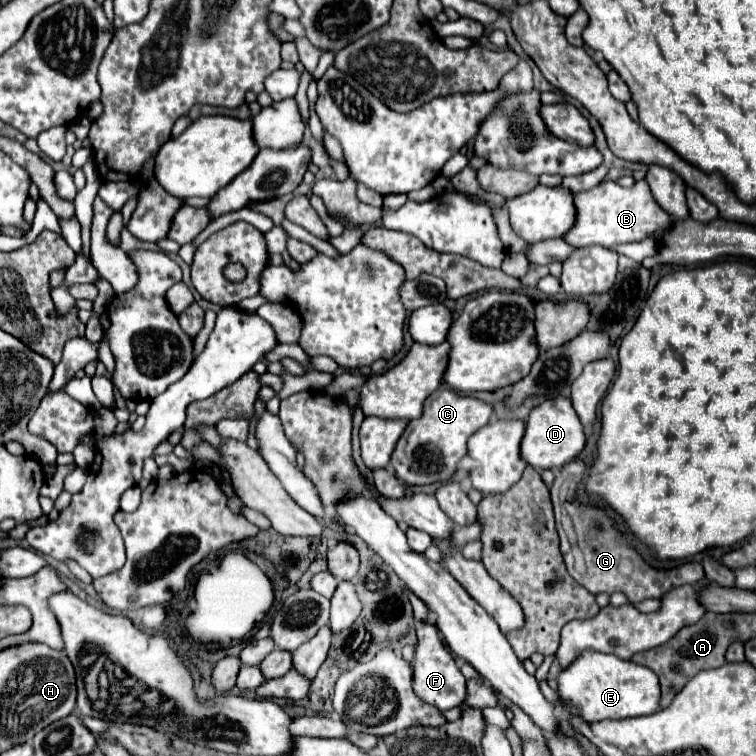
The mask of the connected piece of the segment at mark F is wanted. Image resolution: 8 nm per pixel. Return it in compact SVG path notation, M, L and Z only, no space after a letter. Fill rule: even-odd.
M432 620L418 622L416 632L418 632L418 646L416 646L416 658L412 662L412 666L414 666L414 692L424 702L440 708L442 712L456 708L456 706L464 706L466 678L462 676L460 668L456 666L452 654L444 648L436 624Z

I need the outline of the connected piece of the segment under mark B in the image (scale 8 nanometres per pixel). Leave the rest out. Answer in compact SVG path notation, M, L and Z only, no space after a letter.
M646 180L636 182L630 188L622 188L618 182L600 182L596 188L576 194L578 218L574 228L564 236L569 245L581 248L588 245L602 245L616 248L616 244L636 242L640 238L660 234L674 226L674 220L660 210L658 202L652 198Z

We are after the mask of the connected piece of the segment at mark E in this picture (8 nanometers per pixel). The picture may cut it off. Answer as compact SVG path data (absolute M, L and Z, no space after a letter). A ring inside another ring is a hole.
M586 650L574 664L562 670L558 676L558 694L562 700L572 700L574 712L580 714L586 722L604 718L622 720L660 710L660 682L652 670L634 664L632 660L622 660L612 654L600 654L594 650Z

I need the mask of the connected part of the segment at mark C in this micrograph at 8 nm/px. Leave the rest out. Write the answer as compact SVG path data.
M438 388L424 402L424 412L420 418L410 420L404 434L400 436L396 450L392 452L390 466L400 482L406 486L422 486L432 482L448 482L456 472L458 460L466 454L468 438L488 424L492 406L474 398L458 394L450 388Z

